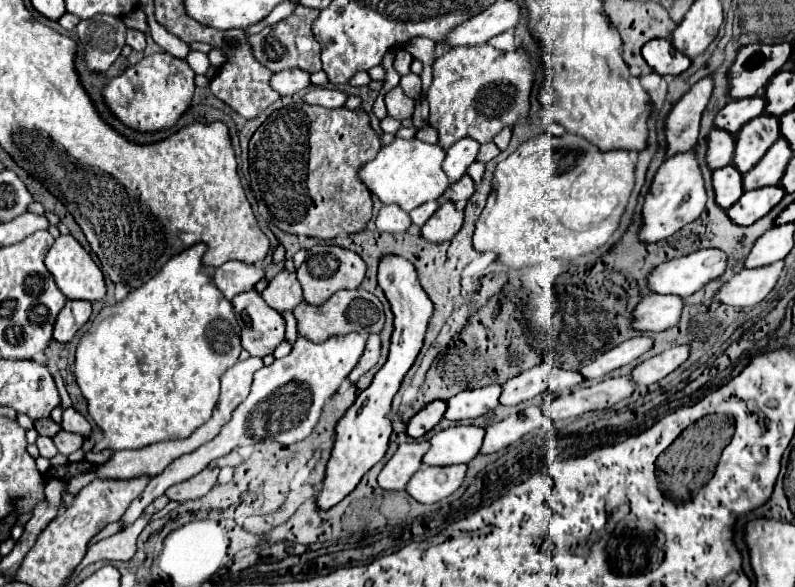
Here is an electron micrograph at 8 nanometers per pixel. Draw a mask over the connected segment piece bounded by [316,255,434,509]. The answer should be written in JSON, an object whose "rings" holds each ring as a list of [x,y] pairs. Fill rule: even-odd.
{"rings":[[[384,255],[380,261],[382,263],[378,265],[378,285],[384,289],[384,295],[390,301],[392,313],[394,313],[394,333],[392,333],[392,343],[390,343],[390,355],[388,355],[386,365],[376,373],[370,387],[358,395],[354,405],[346,411],[346,415],[340,419],[336,427],[336,443],[326,467],[324,487],[316,501],[320,509],[330,509],[332,505],[340,503],[360,483],[364,473],[368,473],[368,469],[384,457],[390,435],[392,435],[392,419],[390,419],[392,399],[398,393],[404,375],[414,365],[424,345],[428,323],[434,315],[434,303],[430,301],[430,297],[426,297],[428,293],[420,285],[418,269],[406,257],[400,257],[400,255]]]}

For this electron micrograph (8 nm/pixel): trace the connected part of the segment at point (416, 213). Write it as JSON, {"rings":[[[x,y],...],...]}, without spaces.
{"rings":[[[430,201],[430,203],[424,203],[420,207],[416,207],[414,211],[410,211],[410,217],[412,217],[412,223],[416,223],[418,227],[422,227],[434,213],[436,209],[440,207],[440,201]]]}

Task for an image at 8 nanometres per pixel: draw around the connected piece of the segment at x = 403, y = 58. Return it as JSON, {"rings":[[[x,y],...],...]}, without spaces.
{"rings":[[[400,49],[400,51],[396,53],[396,59],[394,59],[394,69],[396,69],[400,75],[408,75],[412,61],[414,61],[414,57],[412,57],[406,49]]]}

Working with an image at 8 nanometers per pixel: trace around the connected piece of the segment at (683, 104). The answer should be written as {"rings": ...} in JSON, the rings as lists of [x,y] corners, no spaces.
{"rings":[[[712,75],[700,79],[668,113],[666,119],[666,141],[668,141],[668,155],[692,149],[698,139],[698,125],[702,111],[706,109],[714,89]]]}

